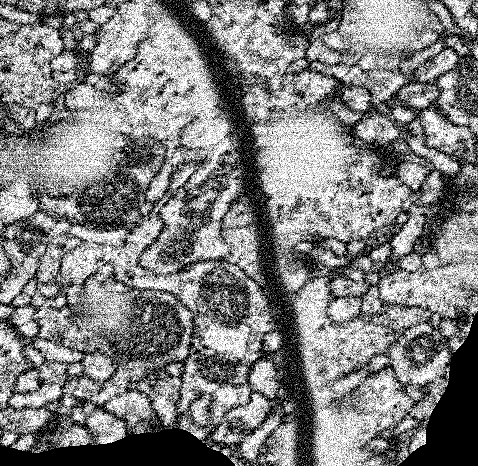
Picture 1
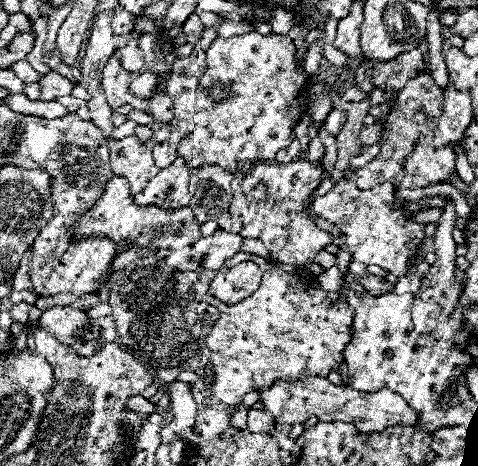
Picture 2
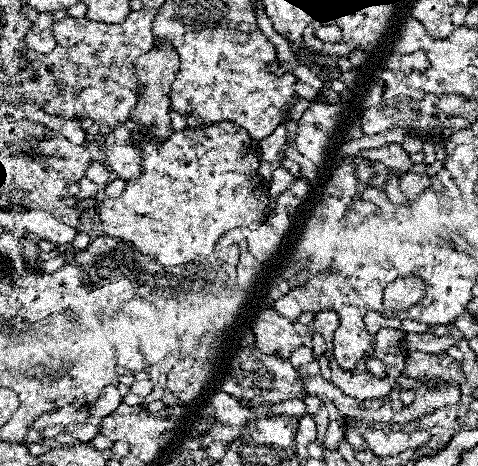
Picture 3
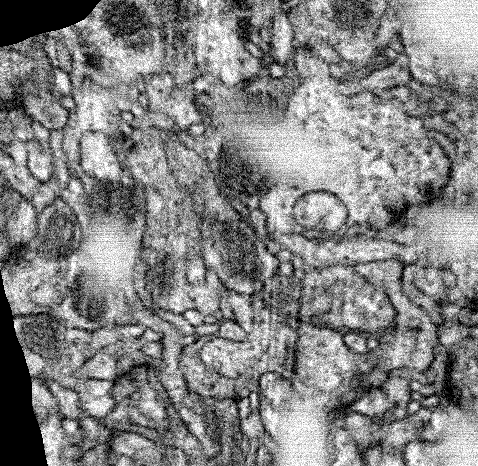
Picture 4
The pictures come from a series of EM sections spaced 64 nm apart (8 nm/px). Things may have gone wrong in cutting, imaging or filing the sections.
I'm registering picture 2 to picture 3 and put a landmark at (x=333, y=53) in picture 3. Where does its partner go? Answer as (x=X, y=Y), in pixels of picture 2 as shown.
(x=461, y=272)

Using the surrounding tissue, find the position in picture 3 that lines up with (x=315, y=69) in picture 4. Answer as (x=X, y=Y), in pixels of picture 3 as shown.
(x=88, y=202)

